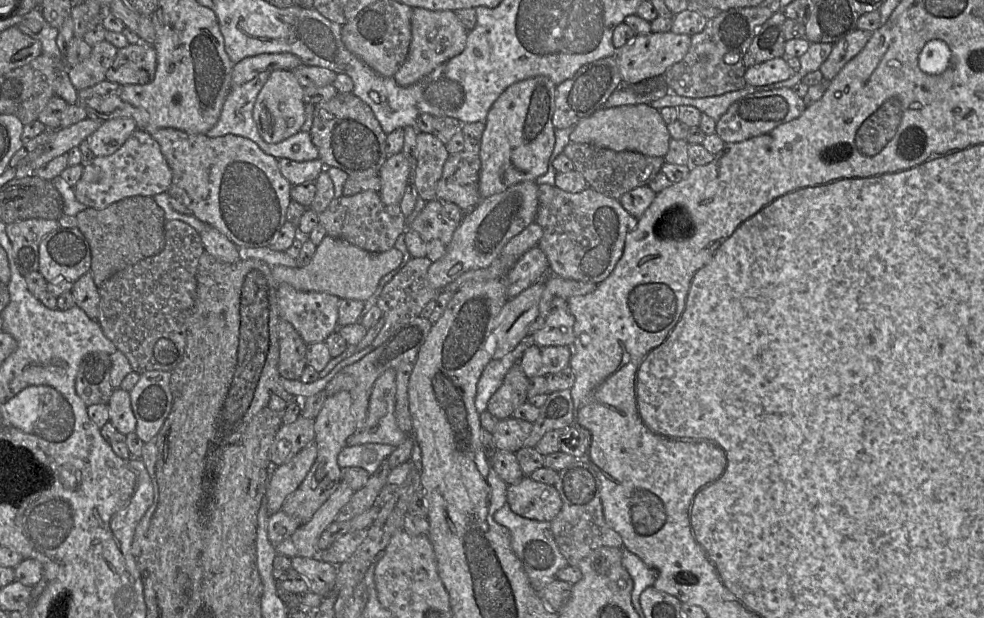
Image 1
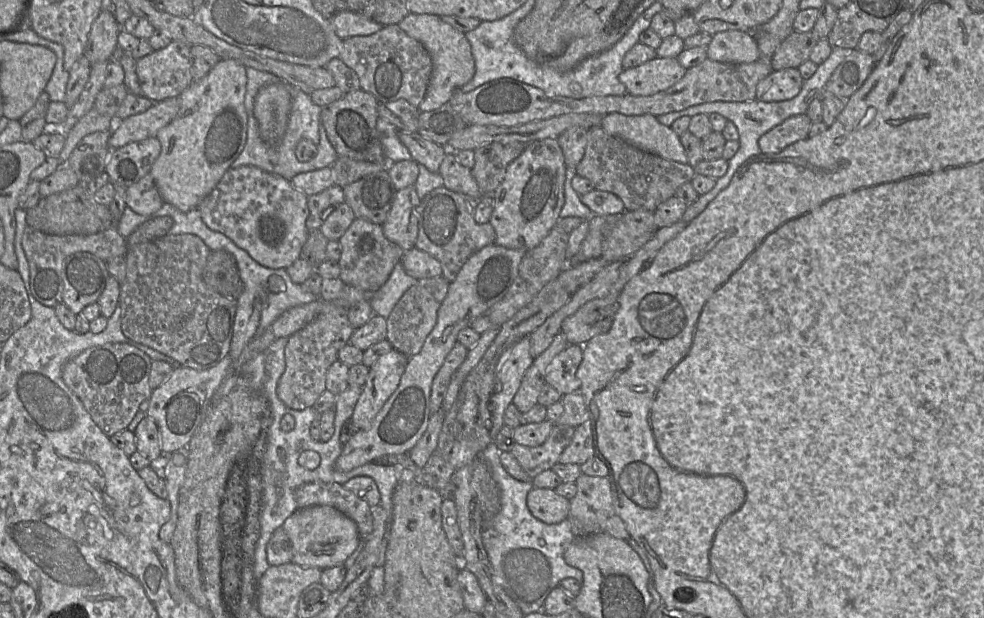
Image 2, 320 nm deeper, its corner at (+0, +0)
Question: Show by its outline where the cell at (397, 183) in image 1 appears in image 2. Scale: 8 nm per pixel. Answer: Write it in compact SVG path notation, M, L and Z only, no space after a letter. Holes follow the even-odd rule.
M415 186L396 191L391 209L382 225L385 237L404 251L415 247L419 201Z

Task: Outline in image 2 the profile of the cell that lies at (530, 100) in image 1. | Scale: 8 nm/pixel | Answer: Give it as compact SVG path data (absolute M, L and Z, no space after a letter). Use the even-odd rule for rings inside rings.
M546 138L529 143L508 165L503 181L491 195L493 211L490 223L495 230L495 243L525 251L536 247L560 219L565 179L566 165L557 139Z

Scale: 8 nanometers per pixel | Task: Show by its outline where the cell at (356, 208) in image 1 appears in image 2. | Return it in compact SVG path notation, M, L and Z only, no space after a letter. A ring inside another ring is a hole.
M360 218L353 220L338 242L341 247L341 257L338 261L340 279L345 285L370 294L377 292L385 284L405 252L385 237L382 225Z

